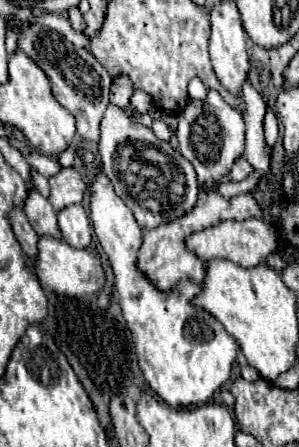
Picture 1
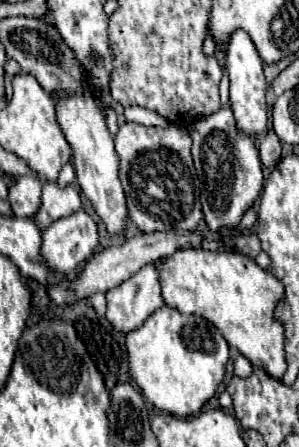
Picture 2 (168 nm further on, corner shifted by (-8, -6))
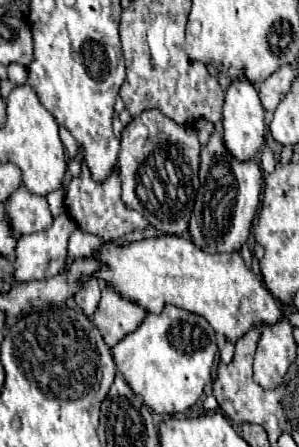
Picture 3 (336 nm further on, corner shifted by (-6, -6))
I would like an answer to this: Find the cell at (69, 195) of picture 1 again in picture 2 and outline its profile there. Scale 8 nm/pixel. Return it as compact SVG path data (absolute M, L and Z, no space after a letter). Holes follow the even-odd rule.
M44 183L42 185L42 205L36 215L32 215L32 221L36 227L46 229L52 221L72 215L80 209L80 195L74 189L74 185L68 185L60 189L56 183Z

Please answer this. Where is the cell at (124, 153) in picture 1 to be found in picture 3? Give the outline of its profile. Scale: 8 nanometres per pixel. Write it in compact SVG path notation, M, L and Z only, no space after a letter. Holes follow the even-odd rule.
M144 111L134 117L122 131L122 147L118 157L118 171L122 181L122 201L128 209L134 209L144 215L144 219L166 235L182 235L188 231L188 221L194 209L196 189L198 189L198 155L200 143L192 127L184 127L162 115L160 111Z

